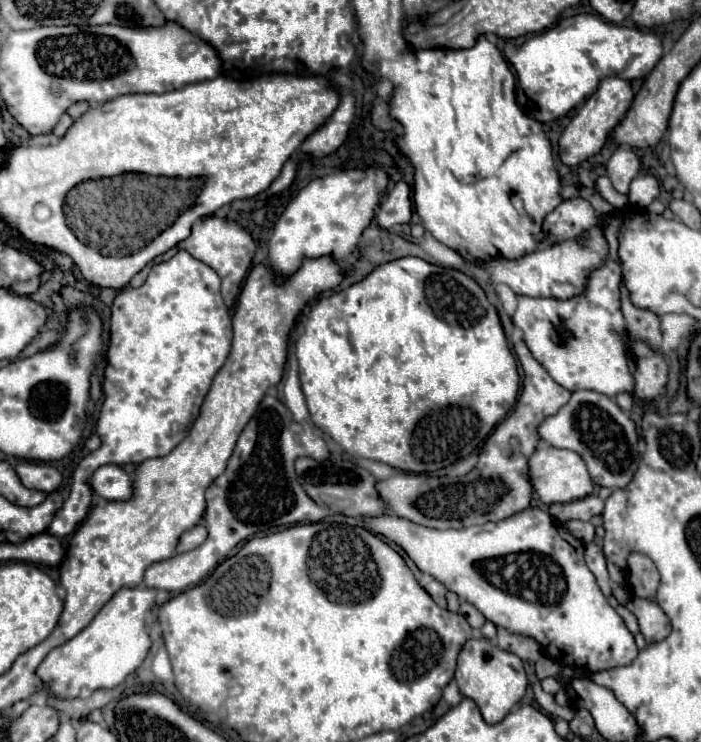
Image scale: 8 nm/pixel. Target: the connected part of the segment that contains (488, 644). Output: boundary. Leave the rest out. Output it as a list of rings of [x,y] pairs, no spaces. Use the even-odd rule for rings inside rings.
[[[485,637],[469,639],[463,645],[457,659],[455,681],[461,693],[479,705],[481,715],[487,723],[499,723],[521,701],[529,685],[525,669],[523,669],[523,661],[517,655],[499,649],[493,641]]]

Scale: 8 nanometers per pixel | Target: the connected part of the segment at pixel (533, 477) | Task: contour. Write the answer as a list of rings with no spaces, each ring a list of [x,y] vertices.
[[[539,445],[535,449],[535,453],[529,457],[529,481],[531,481],[533,493],[545,505],[583,499],[583,497],[591,495],[591,491],[593,491],[593,481],[587,473],[587,467],[585,467],[585,461],[581,459],[581,455],[577,455],[575,451],[557,449],[551,445]]]

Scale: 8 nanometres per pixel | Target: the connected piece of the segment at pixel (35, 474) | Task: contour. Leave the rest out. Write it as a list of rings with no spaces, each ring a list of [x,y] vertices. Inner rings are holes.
[[[23,461],[23,463],[15,465],[15,473],[27,489],[51,493],[61,485],[61,473],[47,463]]]

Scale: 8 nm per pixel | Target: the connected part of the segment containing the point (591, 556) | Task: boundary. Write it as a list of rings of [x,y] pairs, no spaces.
[[[595,541],[585,547],[585,563],[591,569],[591,573],[597,577],[597,583],[599,583],[603,595],[609,597],[611,595],[611,579],[607,573],[607,561],[605,561],[603,549]]]

